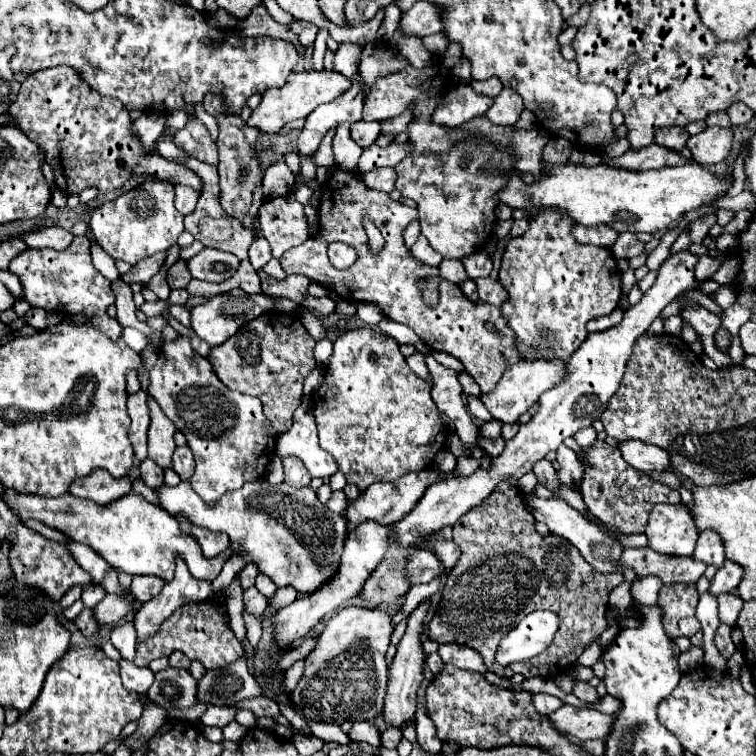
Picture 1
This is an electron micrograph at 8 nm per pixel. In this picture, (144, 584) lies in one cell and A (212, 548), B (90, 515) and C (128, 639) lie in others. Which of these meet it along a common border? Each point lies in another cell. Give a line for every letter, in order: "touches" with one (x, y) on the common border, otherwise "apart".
A: apart
B: touches (151, 575)
C: apart

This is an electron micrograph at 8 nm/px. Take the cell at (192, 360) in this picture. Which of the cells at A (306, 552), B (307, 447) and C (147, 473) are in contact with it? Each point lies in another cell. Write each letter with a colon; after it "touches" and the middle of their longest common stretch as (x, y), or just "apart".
A: touches (224, 493)
B: touches (275, 444)
C: apart

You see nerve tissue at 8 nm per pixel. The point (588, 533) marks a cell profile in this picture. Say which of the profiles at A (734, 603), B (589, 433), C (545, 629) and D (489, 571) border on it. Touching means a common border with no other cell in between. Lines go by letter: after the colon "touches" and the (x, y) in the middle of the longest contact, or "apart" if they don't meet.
A: apart
B: apart
C: apart
D: touches (584, 558)

